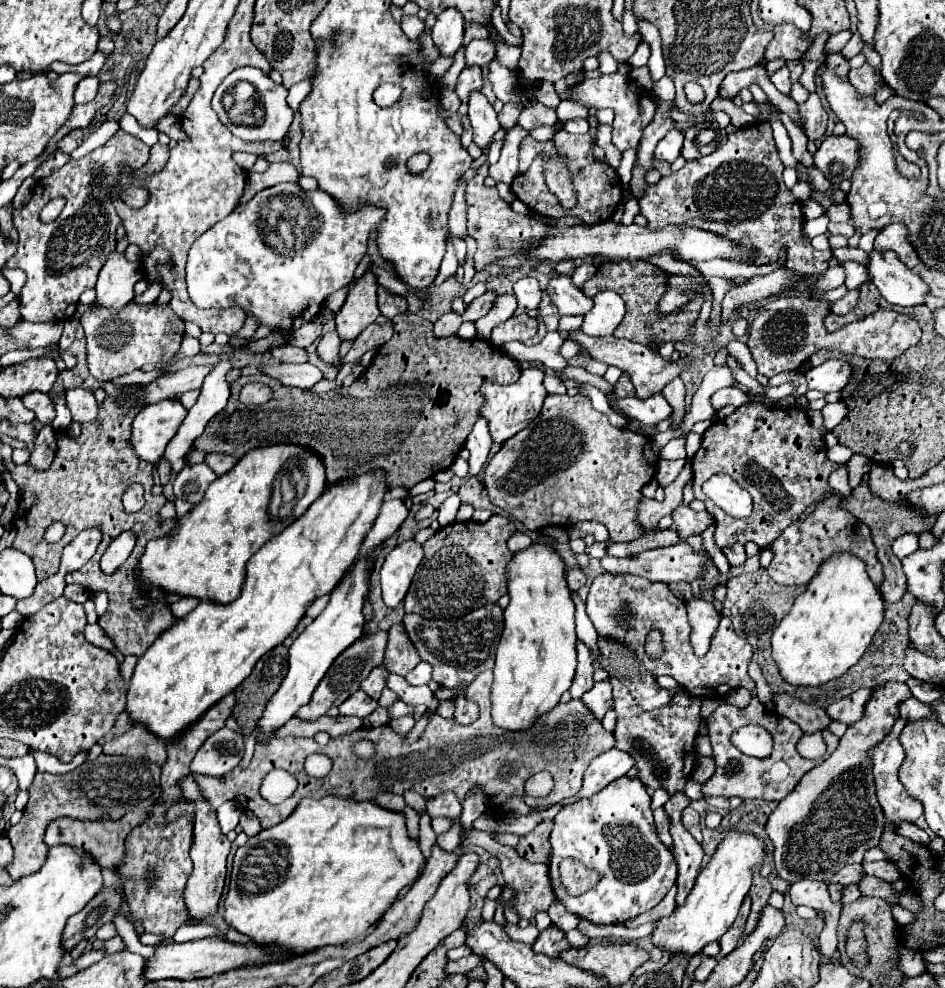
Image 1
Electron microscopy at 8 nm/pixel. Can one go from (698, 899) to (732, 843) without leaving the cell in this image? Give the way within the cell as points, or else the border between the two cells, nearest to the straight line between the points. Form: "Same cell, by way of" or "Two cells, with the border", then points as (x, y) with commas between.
Same cell, by way of (712, 872)

